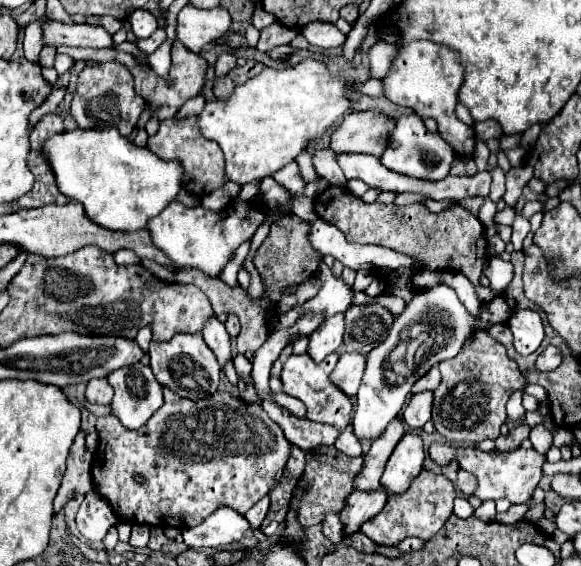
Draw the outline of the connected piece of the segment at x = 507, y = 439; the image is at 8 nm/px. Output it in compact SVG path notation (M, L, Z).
M526 423L519 424L507 436L497 438L497 450L515 450L519 444L529 437L530 427Z

